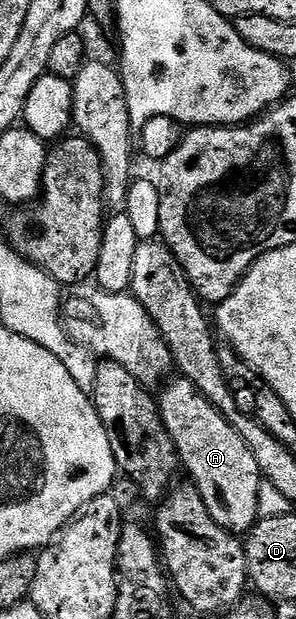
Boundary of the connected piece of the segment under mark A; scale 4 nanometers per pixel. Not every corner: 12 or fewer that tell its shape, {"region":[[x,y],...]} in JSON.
{"region":[[191,382],[159,408],[215,523],[248,534],[263,486],[255,455]]}

